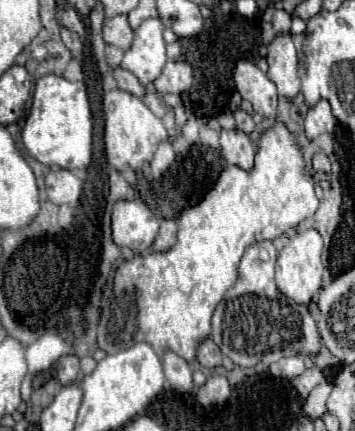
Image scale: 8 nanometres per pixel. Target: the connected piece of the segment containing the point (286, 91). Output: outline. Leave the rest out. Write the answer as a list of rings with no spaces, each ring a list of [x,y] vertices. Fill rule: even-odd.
[[[278,35],[268,47],[268,77],[278,87],[282,97],[296,97],[300,93],[298,55],[290,35]]]

